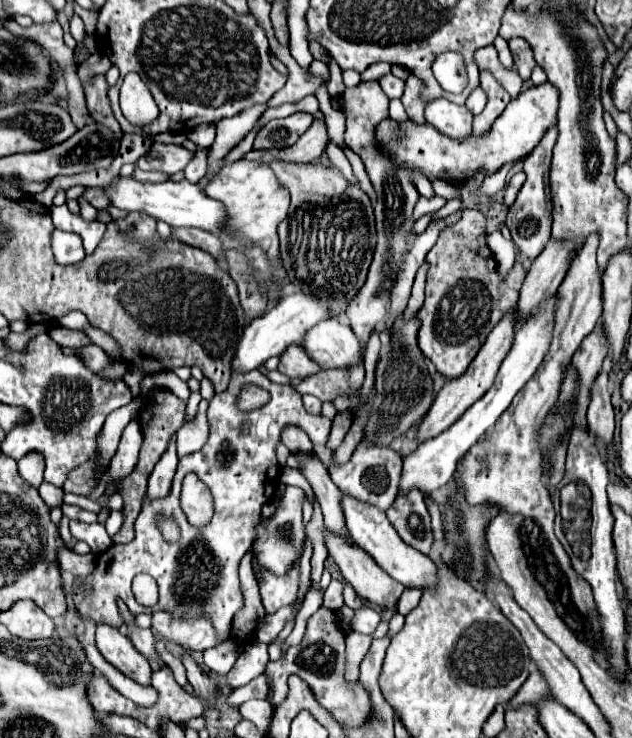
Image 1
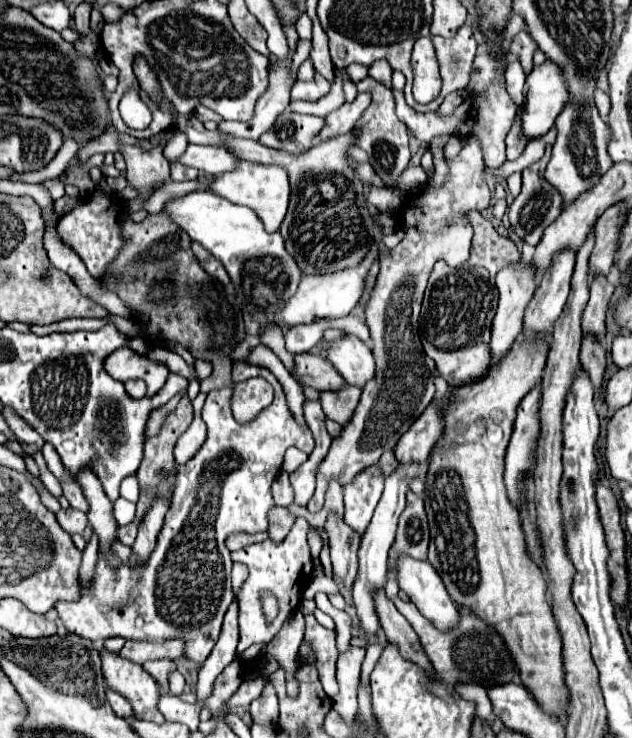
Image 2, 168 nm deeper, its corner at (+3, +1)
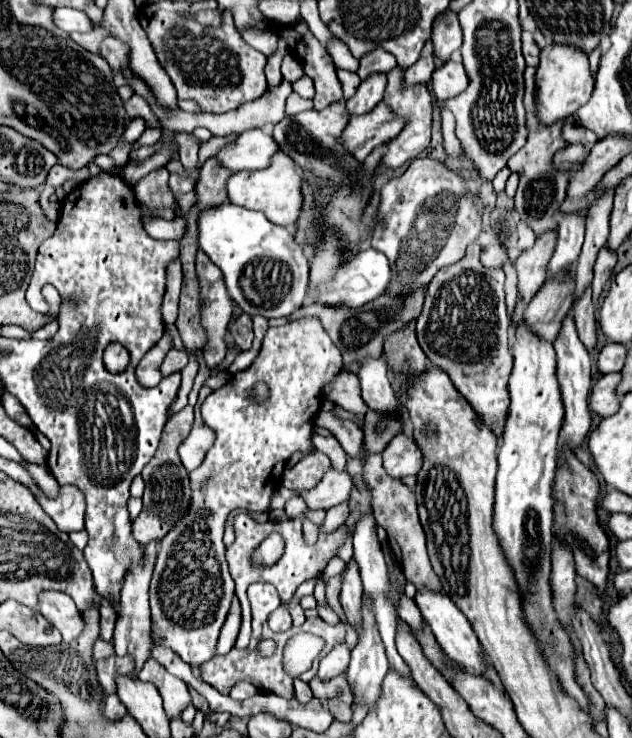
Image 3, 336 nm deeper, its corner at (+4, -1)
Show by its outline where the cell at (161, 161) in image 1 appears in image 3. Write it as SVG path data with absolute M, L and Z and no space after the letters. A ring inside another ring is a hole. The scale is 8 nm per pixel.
M261 128L245 130L237 142L225 146L217 158L233 172L239 170L259 170L271 164L273 154L279 150L271 134L265 134Z

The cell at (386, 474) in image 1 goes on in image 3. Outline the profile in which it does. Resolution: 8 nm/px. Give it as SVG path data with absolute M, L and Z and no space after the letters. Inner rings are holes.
M367 514L367 516L361 516L357 520L357 526L355 526L355 532L353 532L353 560L359 564L359 572L361 572L361 580L363 580L363 588L365 588L365 596L367 600L371 602L371 610L375 614L375 620L377 620L377 630L379 630L379 636L385 644L385 652L387 652L387 660L389 660L389 666L399 672L401 676L405 678L411 678L411 670L409 666L405 664L405 660L399 656L397 648L395 648L395 634L397 634L397 622L399 622L399 616L397 616L397 610L393 608L393 602L389 602L389 572L387 572L387 564L385 564L385 558L383 558L383 552L381 552L381 546L379 546L379 540L377 540L377 532L375 532L375 518L373 514Z

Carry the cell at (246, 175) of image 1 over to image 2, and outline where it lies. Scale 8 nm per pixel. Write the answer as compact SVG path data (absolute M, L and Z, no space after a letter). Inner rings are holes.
M240 160L234 170L224 172L214 178L214 182L210 184L210 192L218 194L234 204L242 204L242 206L252 208L256 212L256 216L262 220L266 232L278 232L278 228L284 220L284 214L288 210L290 184L288 184L286 170L280 166L260 166L254 162Z

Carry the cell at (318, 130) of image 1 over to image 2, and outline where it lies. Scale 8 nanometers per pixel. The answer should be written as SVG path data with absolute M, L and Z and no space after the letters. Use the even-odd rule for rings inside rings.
M358 94L354 102L344 102L340 108L332 110L326 116L326 124L324 128L316 134L314 142L324 142L336 136L344 136L352 130L352 126L356 124L358 116L362 116L362 112L370 106L370 94Z

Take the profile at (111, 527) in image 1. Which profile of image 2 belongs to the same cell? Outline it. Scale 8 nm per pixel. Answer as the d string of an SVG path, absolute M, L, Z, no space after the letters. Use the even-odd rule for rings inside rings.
M118 498L114 502L112 516L114 516L114 520L116 520L118 526L126 526L134 518L134 512L136 512L136 504L134 502L128 502L124 498Z

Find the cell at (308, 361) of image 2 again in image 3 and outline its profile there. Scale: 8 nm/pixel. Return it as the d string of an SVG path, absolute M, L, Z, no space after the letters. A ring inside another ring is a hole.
M339 372L337 378L333 378L333 382L329 382L329 386L325 386L323 396L327 400L331 400L333 404L341 406L343 410L349 410L357 416L365 416L367 406L361 398L361 388L359 388L359 378L353 372Z

